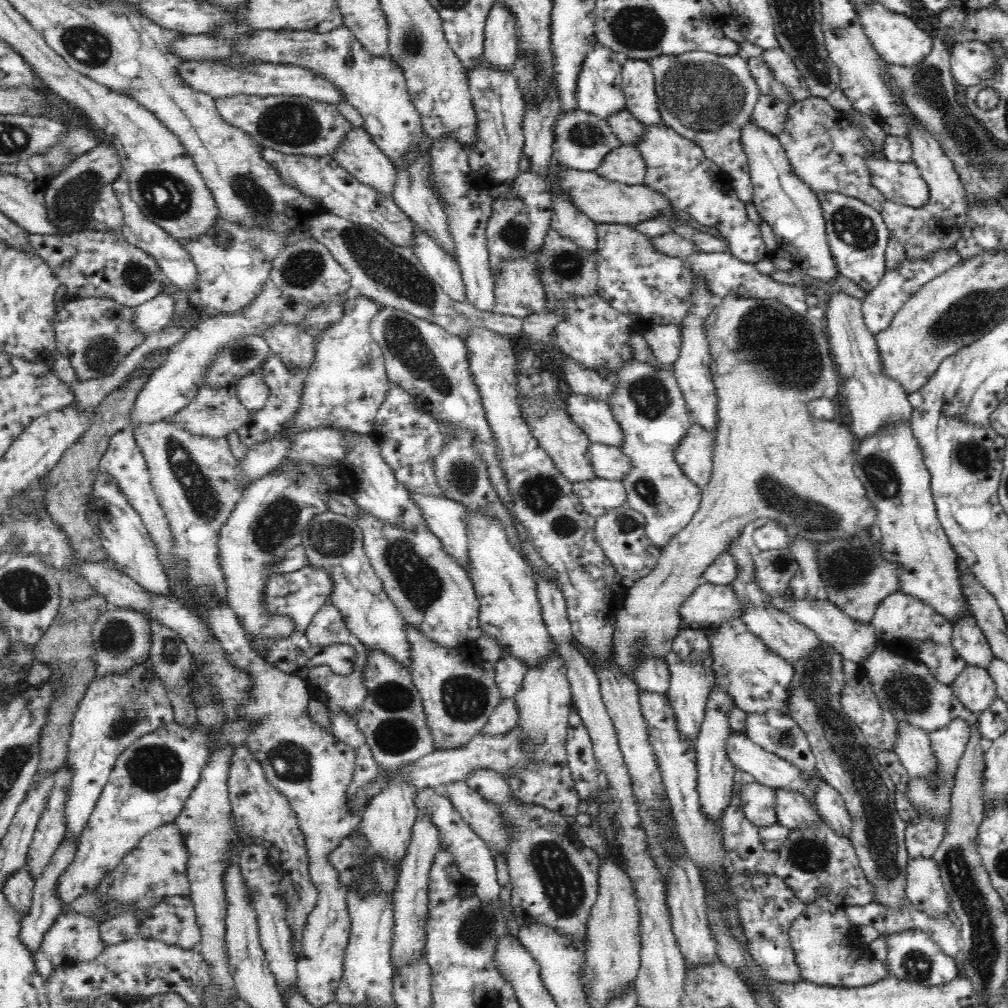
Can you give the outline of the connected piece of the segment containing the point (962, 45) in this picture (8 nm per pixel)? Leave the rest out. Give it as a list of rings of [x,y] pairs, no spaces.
[[[966,40],[950,46],[950,70],[960,86],[976,86],[996,74],[998,57],[990,46],[979,40]]]

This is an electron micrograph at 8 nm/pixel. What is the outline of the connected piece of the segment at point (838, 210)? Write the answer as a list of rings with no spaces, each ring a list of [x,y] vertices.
[[[816,191],[826,219],[828,245],[838,273],[868,291],[876,288],[884,278],[887,267],[885,251],[891,232],[883,217],[862,200],[838,192]]]

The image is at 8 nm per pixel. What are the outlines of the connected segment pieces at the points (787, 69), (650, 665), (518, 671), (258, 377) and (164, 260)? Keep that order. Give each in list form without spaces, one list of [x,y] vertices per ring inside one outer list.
[[[778,46],[770,50],[764,49],[762,55],[766,63],[768,63],[768,67],[770,67],[770,71],[772,71],[772,75],[774,75],[776,81],[784,84],[784,87],[789,90],[790,95],[792,95],[795,101],[811,97],[805,77],[798,72],[793,58],[790,58],[787,52],[784,52]]]
[[[640,658],[632,676],[640,691],[667,695],[671,684],[671,672],[664,658]]]
[[[506,654],[495,663],[495,682],[501,690],[501,699],[515,698],[523,684],[527,666],[520,659]]]
[[[256,367],[240,378],[236,389],[242,406],[245,406],[250,412],[261,409],[270,396],[269,386],[264,380],[263,367]]]
[[[118,175],[112,182],[114,194],[118,201],[121,203],[121,208],[124,214],[124,227],[120,233],[128,240],[130,244],[134,244],[137,248],[144,250],[146,253],[150,253],[156,263],[161,268],[161,273],[164,275],[166,283],[174,285],[174,287],[188,293],[192,290],[196,290],[198,283],[198,270],[196,264],[193,262],[191,254],[188,253],[181,244],[178,244],[176,238],[171,236],[164,228],[161,228],[159,224],[147,220],[147,217],[142,213],[142,210],[131,200],[131,188],[132,184],[126,180],[122,180]]]

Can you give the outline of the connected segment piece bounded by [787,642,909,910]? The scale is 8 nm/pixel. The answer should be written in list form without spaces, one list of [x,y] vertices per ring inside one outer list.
[[[822,642],[814,648],[808,656],[794,662],[793,684],[791,685],[791,698],[789,699],[789,716],[804,730],[810,742],[812,753],[815,755],[817,770],[820,776],[835,788],[844,799],[850,817],[853,821],[852,833],[849,839],[853,842],[855,853],[859,858],[860,866],[865,872],[866,880],[872,885],[873,901],[891,908],[900,910],[907,900],[906,896],[906,868],[909,856],[906,847],[906,824],[894,806],[895,785],[891,773],[884,770],[878,763],[877,752],[872,749],[863,732],[846,715],[842,709],[842,688],[846,685],[843,673],[843,656],[836,652],[829,644]]]

